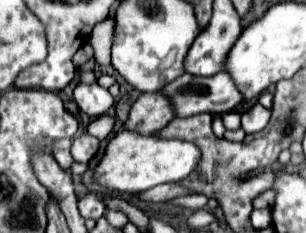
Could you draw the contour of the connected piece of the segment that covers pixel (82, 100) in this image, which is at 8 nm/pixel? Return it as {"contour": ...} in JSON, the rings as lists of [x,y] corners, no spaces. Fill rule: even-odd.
{"contour":[[[78,84],[74,88],[74,100],[82,112],[88,116],[102,116],[114,108],[114,98],[100,84]]]}

